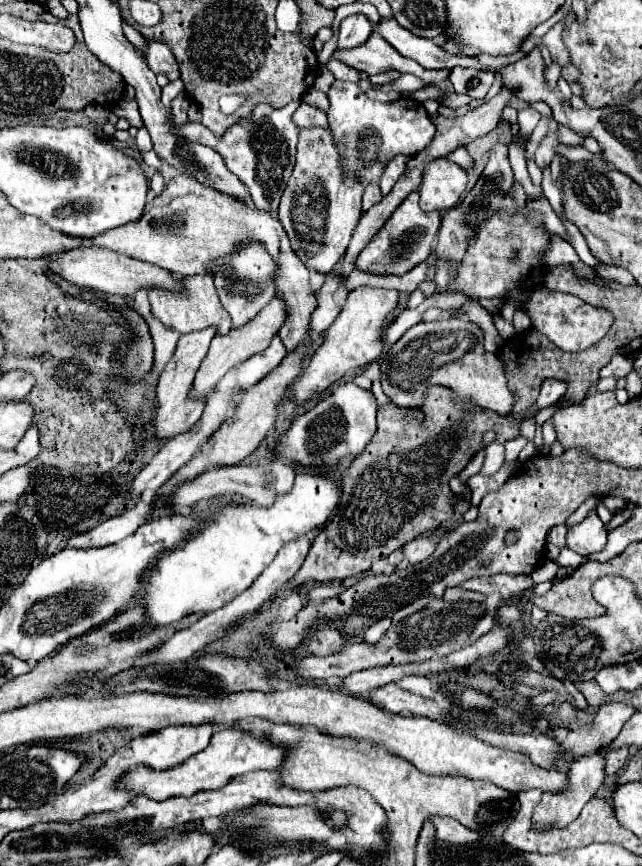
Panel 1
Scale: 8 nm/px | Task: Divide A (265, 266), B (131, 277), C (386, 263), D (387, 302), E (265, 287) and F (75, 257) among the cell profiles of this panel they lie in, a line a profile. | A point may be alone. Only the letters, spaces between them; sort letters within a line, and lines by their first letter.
A E
B F
C
D

